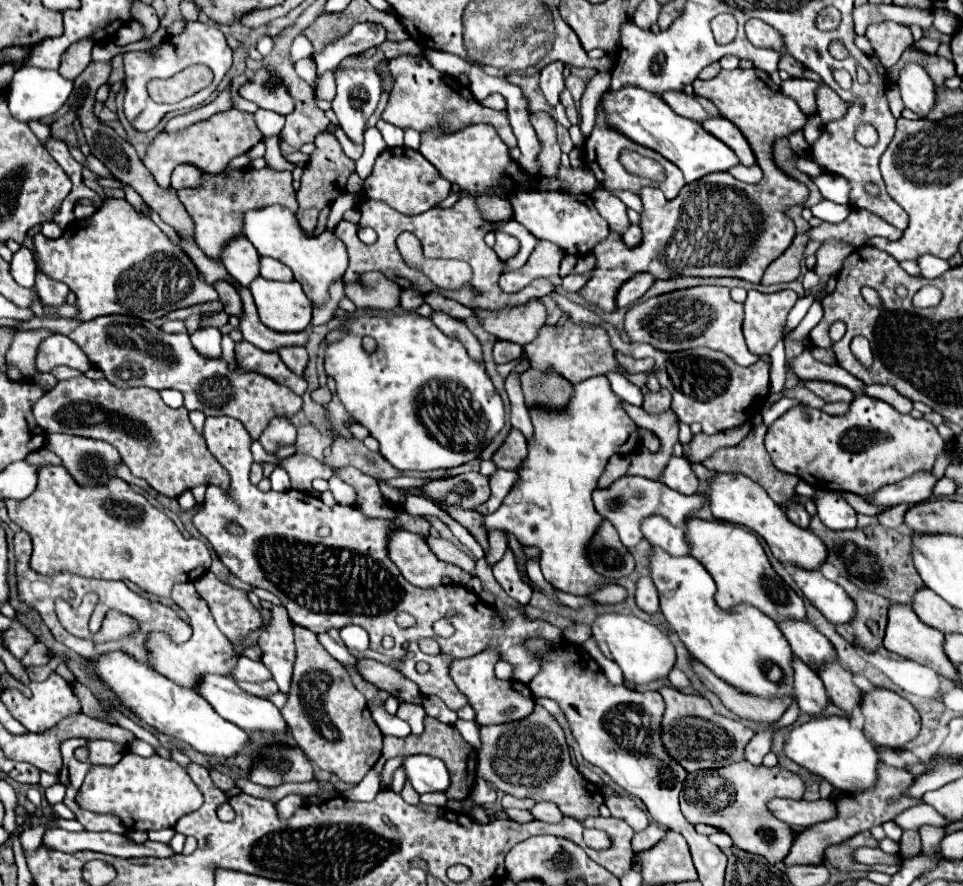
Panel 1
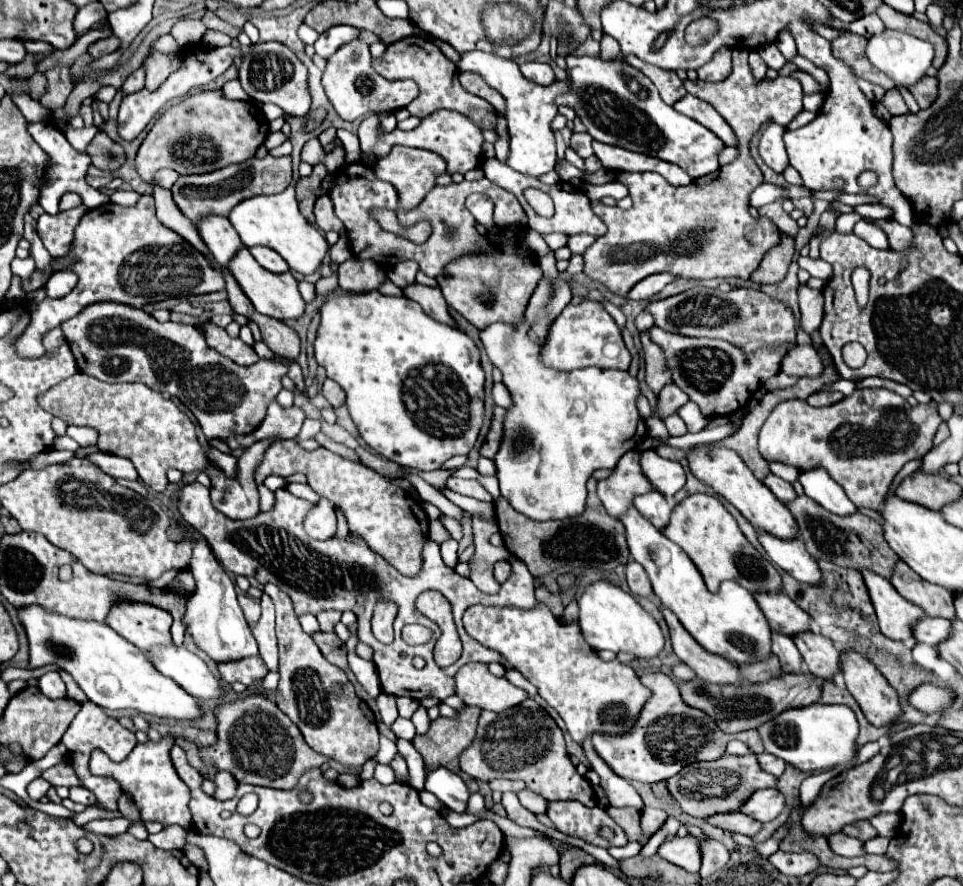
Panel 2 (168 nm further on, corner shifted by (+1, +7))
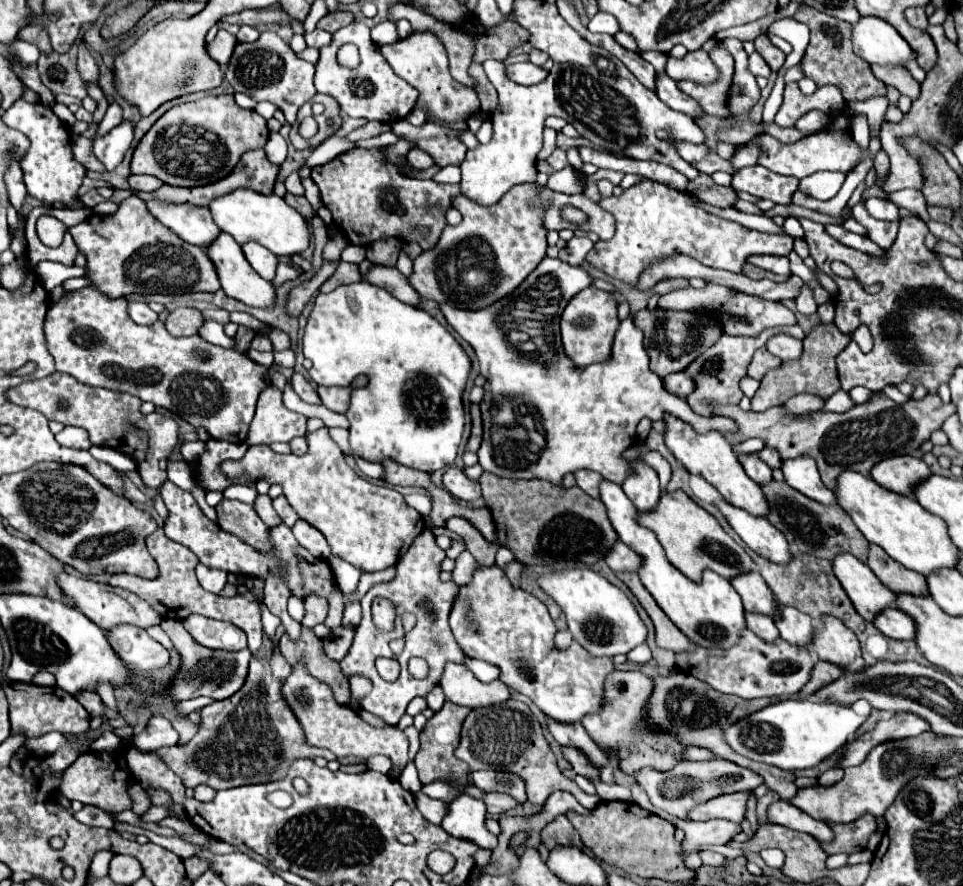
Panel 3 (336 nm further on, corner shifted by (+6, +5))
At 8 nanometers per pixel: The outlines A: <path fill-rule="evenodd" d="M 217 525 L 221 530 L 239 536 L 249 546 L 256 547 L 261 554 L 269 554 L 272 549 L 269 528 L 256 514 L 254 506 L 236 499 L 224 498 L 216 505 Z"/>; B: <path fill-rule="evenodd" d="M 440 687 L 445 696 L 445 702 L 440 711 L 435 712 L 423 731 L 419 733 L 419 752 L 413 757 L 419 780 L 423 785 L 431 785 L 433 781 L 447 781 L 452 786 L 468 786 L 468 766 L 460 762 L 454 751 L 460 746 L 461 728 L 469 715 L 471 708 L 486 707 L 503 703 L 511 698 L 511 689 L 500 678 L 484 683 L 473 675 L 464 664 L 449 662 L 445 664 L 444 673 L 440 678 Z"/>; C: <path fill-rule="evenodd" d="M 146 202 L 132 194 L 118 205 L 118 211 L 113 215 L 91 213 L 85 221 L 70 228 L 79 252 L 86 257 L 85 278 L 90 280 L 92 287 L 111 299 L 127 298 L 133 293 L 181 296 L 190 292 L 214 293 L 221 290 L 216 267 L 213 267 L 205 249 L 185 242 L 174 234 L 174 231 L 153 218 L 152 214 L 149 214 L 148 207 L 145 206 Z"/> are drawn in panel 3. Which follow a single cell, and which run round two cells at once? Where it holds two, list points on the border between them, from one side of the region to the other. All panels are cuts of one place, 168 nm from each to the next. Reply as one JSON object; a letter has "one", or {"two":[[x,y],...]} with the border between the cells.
{"A":"one","B":{"two":[[445,700],[458,704],[471,707]]},"C":"one"}

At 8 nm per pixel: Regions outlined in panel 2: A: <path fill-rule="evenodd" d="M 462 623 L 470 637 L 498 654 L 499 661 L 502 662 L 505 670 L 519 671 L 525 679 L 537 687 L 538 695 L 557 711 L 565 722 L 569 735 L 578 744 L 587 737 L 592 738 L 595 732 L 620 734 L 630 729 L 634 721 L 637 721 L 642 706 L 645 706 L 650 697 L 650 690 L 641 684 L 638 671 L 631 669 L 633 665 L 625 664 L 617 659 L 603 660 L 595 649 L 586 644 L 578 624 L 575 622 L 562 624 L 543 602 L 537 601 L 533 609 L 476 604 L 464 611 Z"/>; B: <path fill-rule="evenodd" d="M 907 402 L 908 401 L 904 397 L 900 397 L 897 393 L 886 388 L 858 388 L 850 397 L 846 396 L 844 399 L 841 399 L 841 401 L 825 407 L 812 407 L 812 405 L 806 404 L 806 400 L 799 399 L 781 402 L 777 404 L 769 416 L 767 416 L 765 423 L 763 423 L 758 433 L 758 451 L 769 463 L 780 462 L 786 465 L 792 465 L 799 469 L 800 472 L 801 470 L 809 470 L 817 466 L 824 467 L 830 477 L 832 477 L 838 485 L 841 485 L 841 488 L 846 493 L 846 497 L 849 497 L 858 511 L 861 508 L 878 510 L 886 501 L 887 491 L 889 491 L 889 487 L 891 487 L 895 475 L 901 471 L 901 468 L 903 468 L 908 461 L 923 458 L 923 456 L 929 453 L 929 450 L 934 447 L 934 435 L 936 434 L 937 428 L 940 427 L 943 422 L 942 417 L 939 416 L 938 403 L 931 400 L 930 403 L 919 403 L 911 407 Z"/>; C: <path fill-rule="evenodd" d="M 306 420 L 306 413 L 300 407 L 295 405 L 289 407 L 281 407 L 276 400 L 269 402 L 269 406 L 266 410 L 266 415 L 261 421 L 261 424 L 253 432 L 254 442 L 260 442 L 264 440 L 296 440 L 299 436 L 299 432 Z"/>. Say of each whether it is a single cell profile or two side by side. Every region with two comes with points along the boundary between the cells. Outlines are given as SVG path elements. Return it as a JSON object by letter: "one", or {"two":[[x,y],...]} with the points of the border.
{"A":"one","B":"one","C":"one"}

